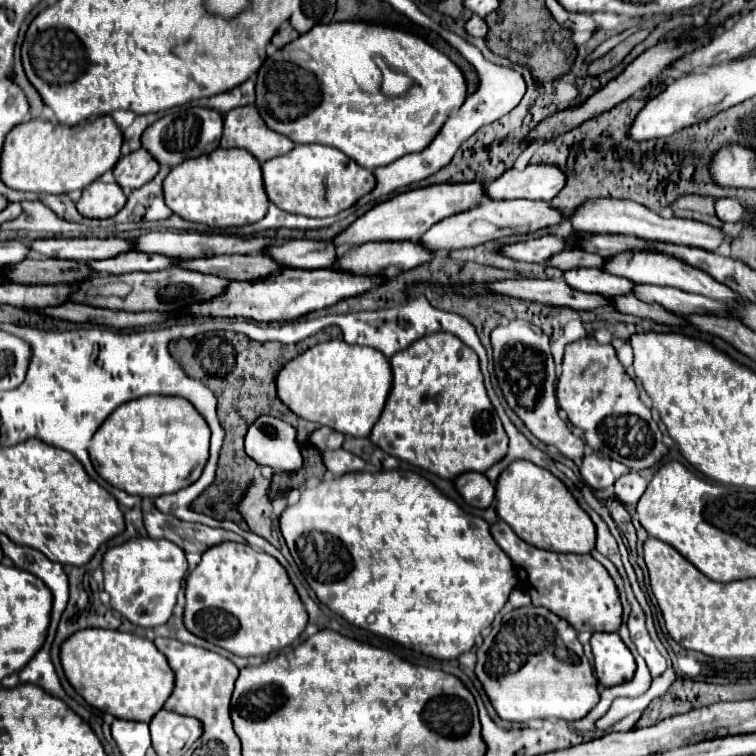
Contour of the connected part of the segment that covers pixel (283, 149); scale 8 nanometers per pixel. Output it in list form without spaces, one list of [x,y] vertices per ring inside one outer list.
[[[255,106],[233,108],[225,114],[225,130],[221,138],[223,148],[243,148],[251,152],[261,164],[283,156],[293,150],[293,142],[287,136],[271,132]]]

